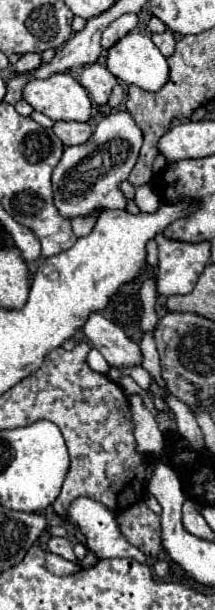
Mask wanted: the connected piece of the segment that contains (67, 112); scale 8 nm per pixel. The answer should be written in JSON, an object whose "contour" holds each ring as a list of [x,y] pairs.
{"contour":[[[55,73],[43,81],[33,79],[23,89],[23,99],[53,121],[87,121],[91,117],[91,99],[79,81],[69,73]]]}

